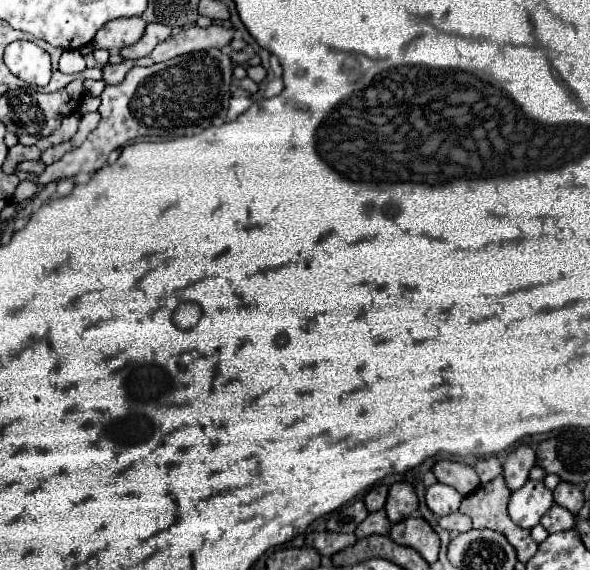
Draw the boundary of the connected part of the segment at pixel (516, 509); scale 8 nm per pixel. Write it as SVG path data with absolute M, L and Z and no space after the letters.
M527 481L519 491L511 493L509 501L509 515L513 523L517 523L523 529L535 527L541 517L549 511L553 505L551 491L541 481Z

